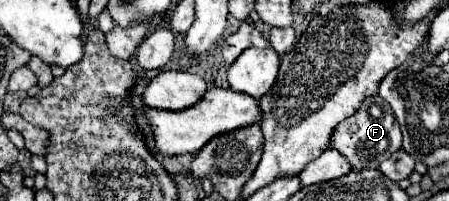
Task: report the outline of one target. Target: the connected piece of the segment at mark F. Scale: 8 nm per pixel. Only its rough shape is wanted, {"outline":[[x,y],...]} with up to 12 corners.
{"outline":[[367,97],[331,137],[353,169],[379,169],[401,149],[391,105]]}

